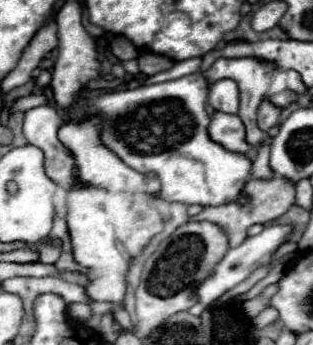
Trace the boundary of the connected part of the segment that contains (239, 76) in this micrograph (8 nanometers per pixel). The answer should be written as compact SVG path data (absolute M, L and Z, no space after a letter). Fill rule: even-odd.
M257 57L243 59L219 59L217 71L221 77L233 79L241 91L239 115L247 127L247 139L257 147L267 135L257 127L257 107L267 95L267 89L277 73L273 61L263 61Z

